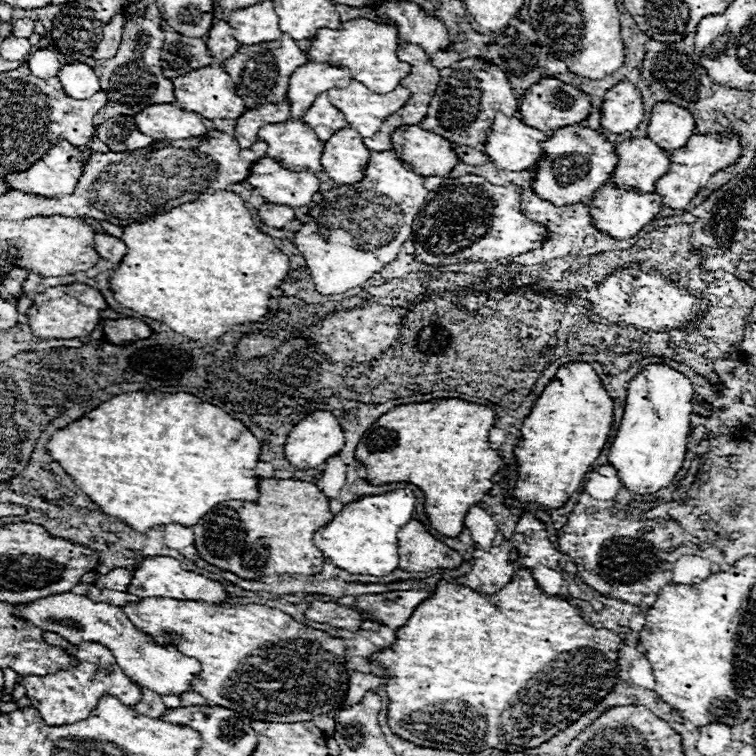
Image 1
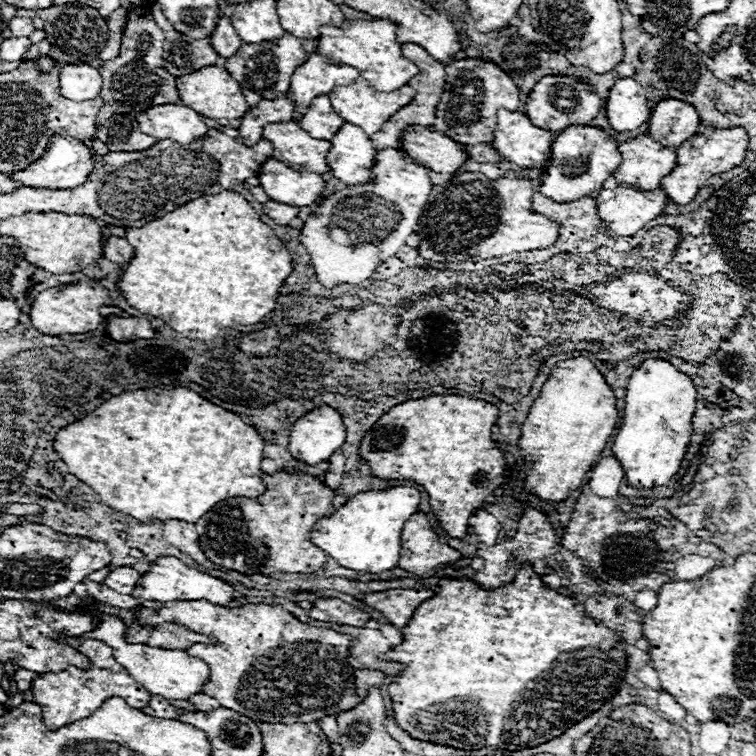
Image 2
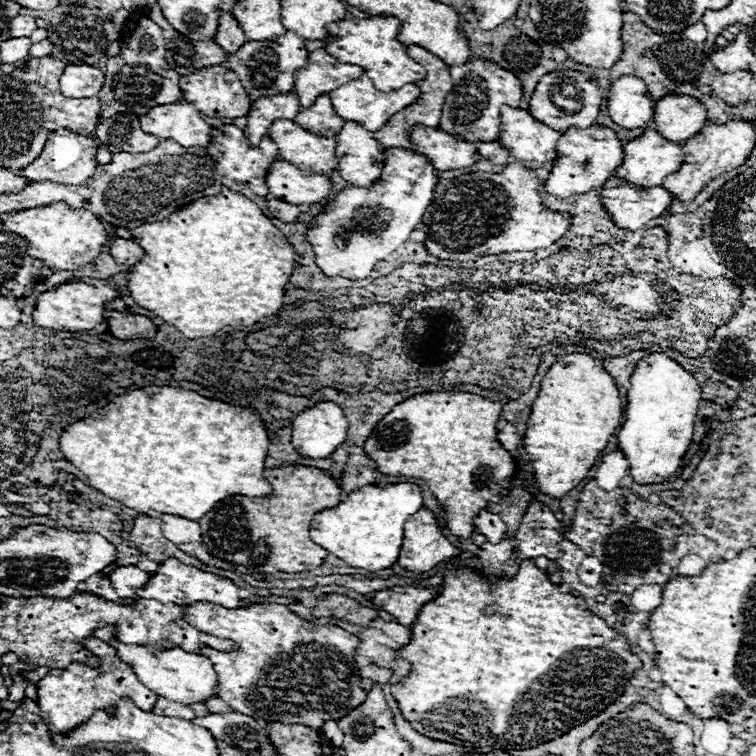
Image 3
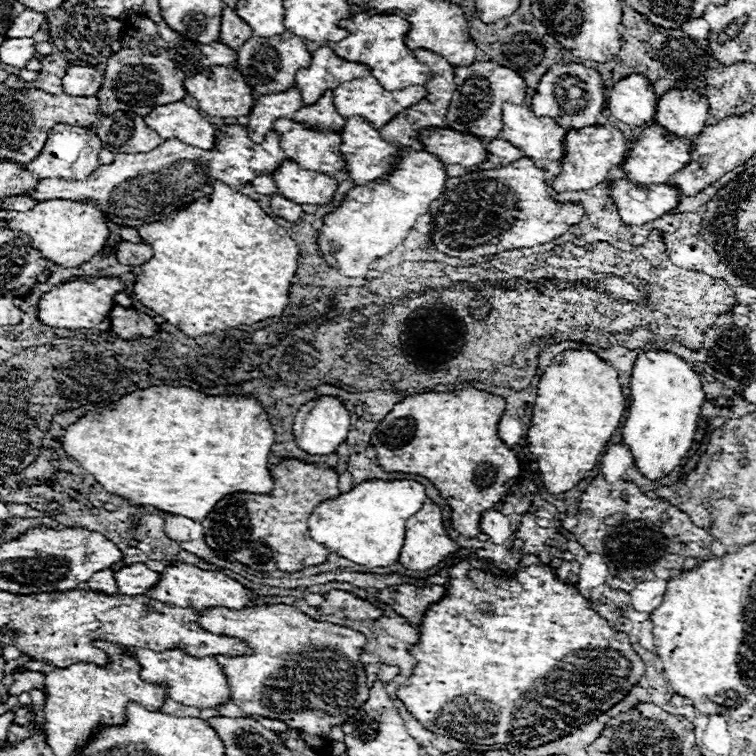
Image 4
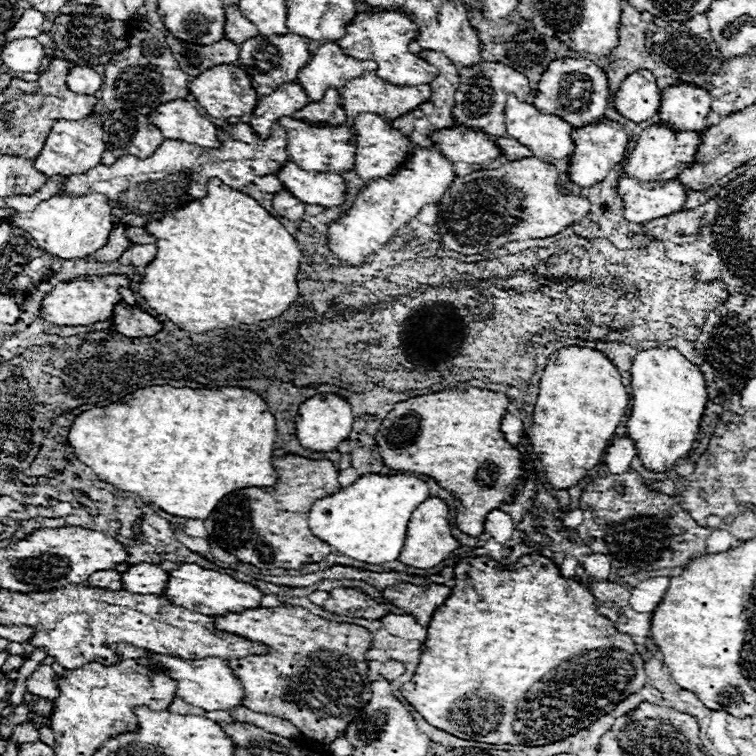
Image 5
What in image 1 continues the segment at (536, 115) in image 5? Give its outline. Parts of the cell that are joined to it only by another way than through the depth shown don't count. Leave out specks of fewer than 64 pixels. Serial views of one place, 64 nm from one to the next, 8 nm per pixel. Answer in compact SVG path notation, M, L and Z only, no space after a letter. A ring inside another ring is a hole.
M498 112L484 152L500 170L536 170L544 158L540 144L546 140L546 132L524 124L520 116L504 116Z

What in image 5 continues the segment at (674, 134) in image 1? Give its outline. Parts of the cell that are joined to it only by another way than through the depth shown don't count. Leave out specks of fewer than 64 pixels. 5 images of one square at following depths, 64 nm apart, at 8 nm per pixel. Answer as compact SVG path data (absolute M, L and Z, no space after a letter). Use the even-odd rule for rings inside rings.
M676 84L662 90L660 100L660 120L670 128L684 130L704 130L706 116L710 112L710 92L706 88L696 88L694 84Z

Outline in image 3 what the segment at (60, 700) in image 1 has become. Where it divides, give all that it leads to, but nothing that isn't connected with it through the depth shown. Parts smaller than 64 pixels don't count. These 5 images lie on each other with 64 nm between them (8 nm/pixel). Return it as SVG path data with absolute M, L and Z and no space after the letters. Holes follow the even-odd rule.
M92 638L90 642L98 642L100 646L90 646L90 650L94 652L102 652L102 666L92 668L86 664L72 664L68 666L68 672L48 672L36 686L38 686L38 706L42 712L42 718L46 720L44 724L48 726L48 730L52 734L66 734L74 728L78 728L80 724L84 724L86 720L92 718L92 714L96 710L106 710L108 714L114 714L116 710L116 702L122 698L130 698L138 708L144 710L152 710L158 702L156 692L152 692L150 688L144 688L144 684L140 684L136 680L136 674L132 672L130 664L124 664L118 660L116 650L102 642Z

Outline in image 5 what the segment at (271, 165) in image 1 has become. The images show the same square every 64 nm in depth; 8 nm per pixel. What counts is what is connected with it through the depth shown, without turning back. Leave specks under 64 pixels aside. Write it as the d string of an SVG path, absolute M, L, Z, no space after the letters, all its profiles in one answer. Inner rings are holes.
M288 162L278 176L284 182L284 188L306 204L336 208L346 202L346 184L340 174L308 172L298 168L294 162Z

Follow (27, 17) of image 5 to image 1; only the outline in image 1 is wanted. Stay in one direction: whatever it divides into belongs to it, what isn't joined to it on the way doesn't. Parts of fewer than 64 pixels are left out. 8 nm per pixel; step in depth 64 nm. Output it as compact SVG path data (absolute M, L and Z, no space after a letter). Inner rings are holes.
M22 18L22 20L12 22L12 36L30 38L32 34L34 34L34 22L30 18Z

